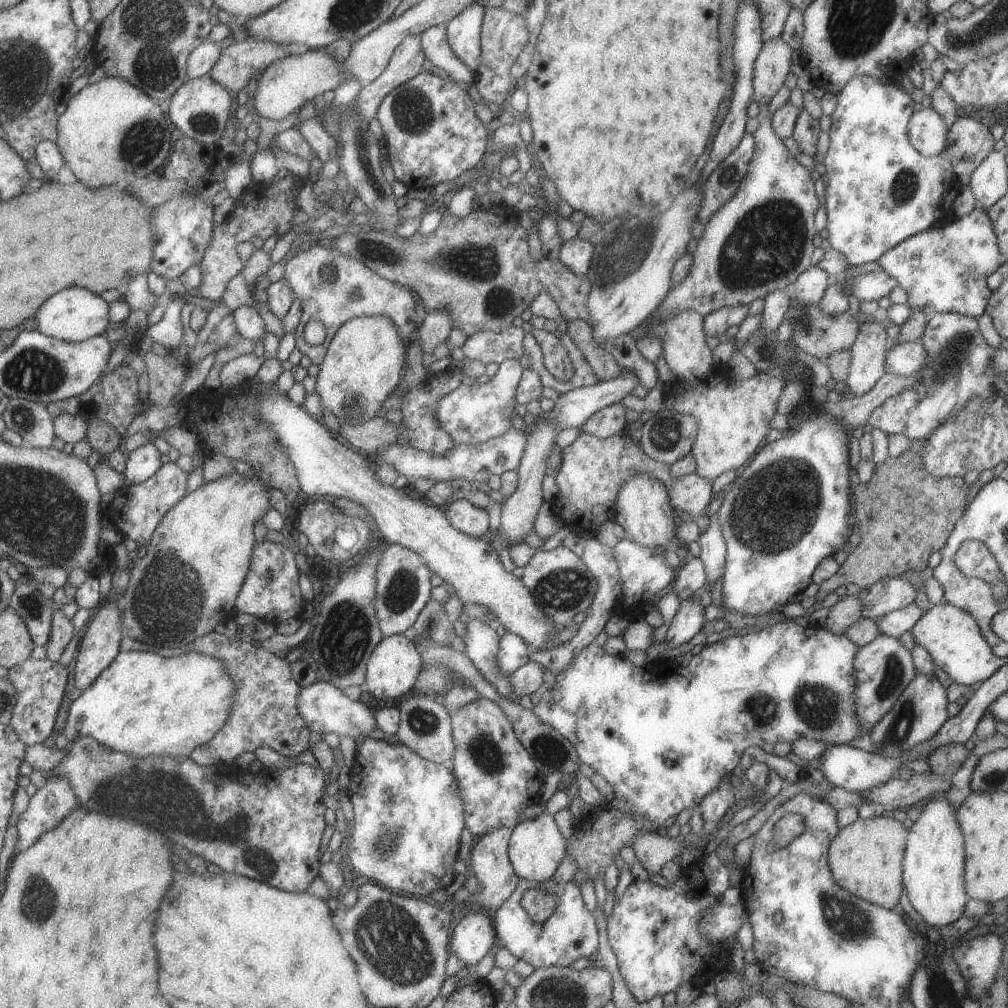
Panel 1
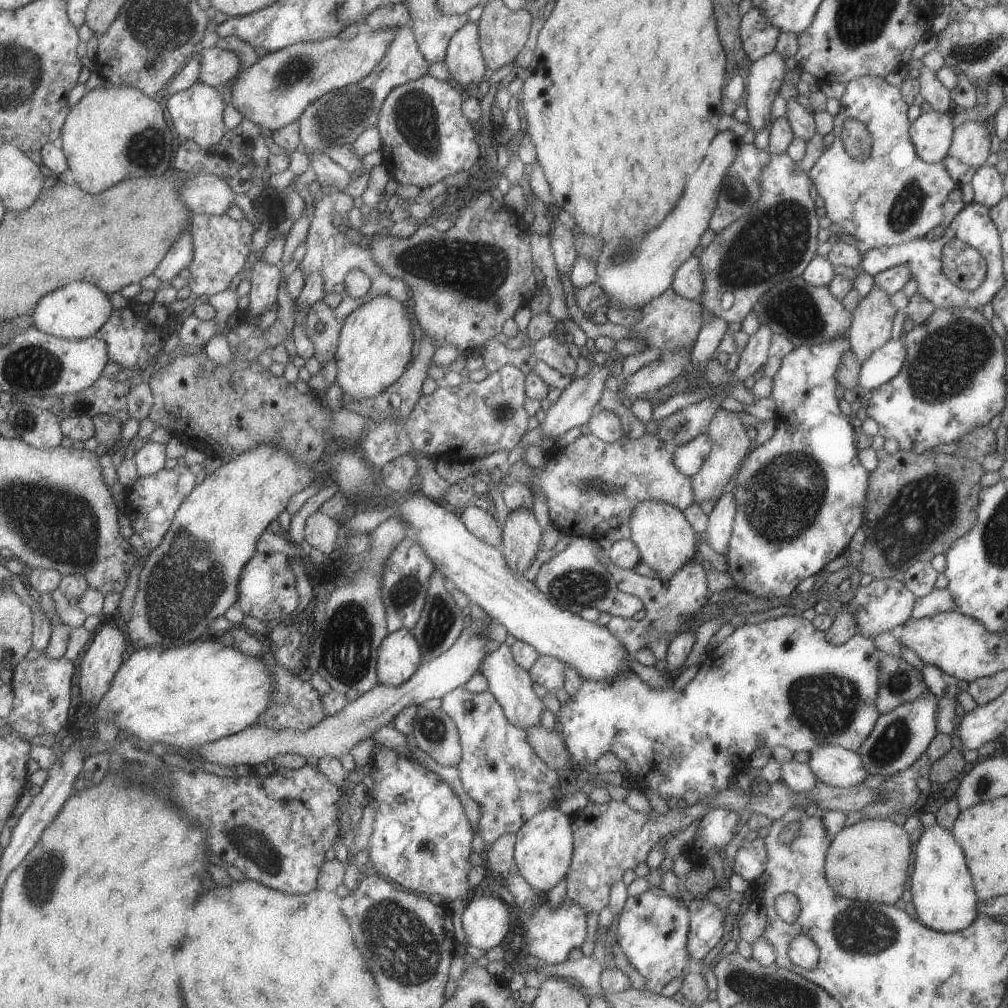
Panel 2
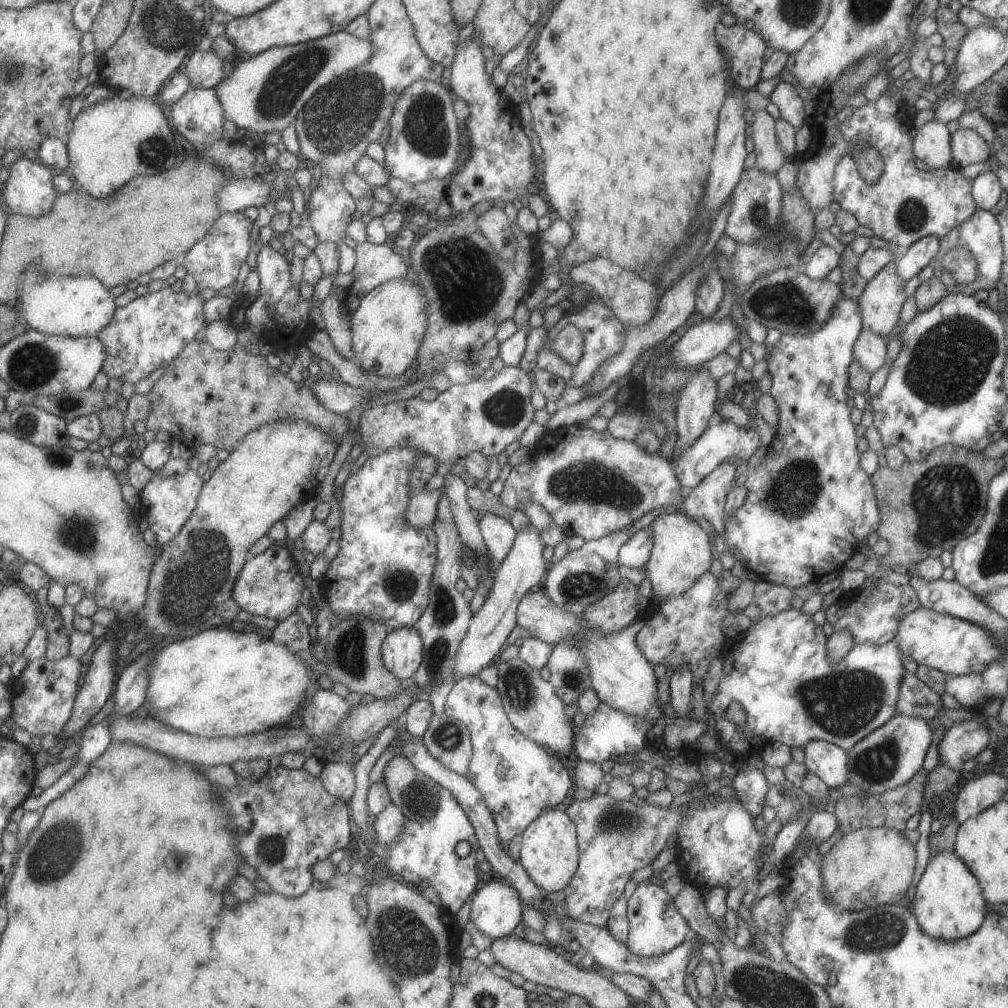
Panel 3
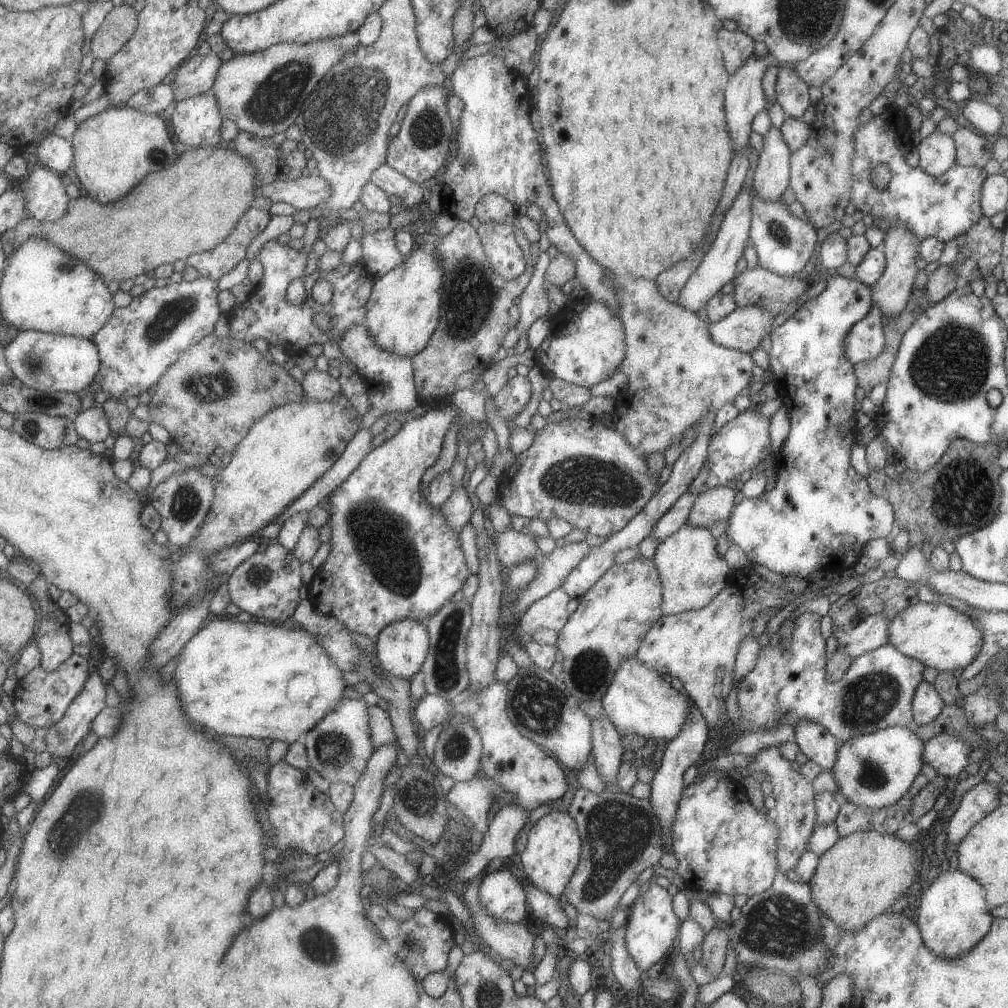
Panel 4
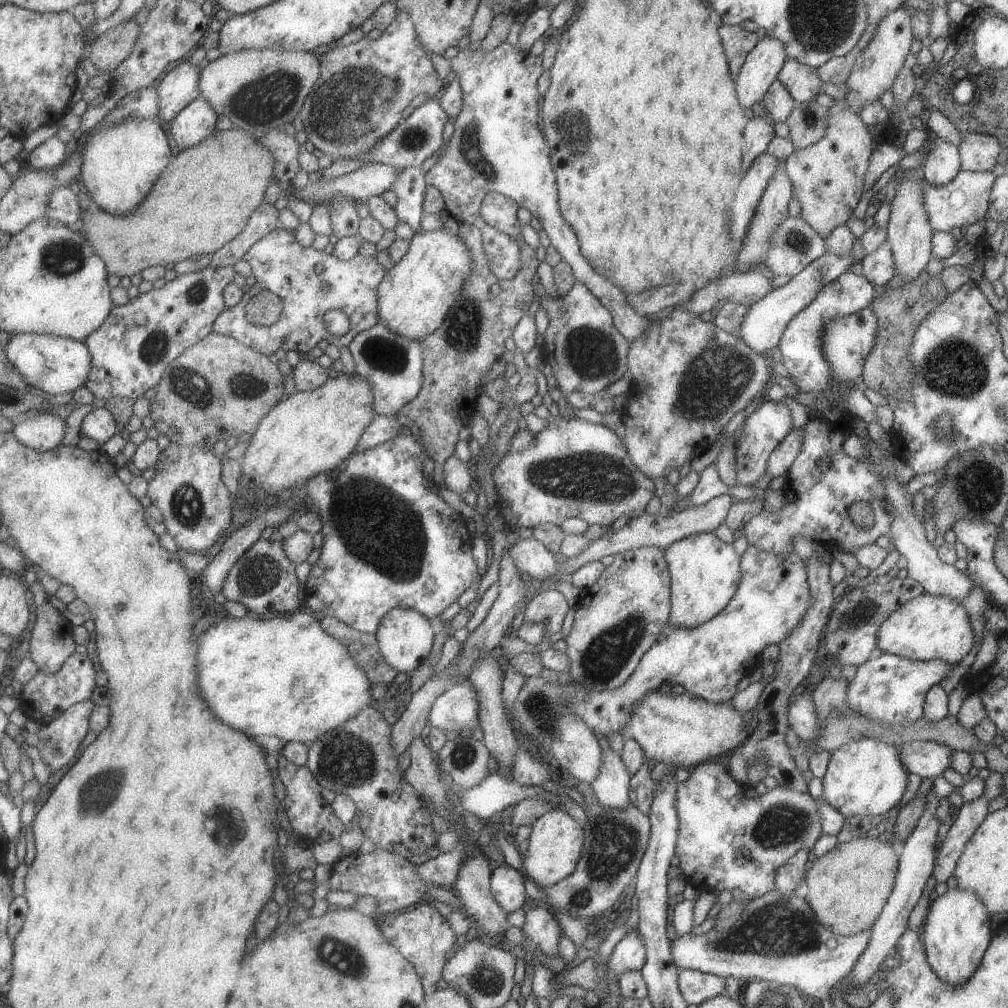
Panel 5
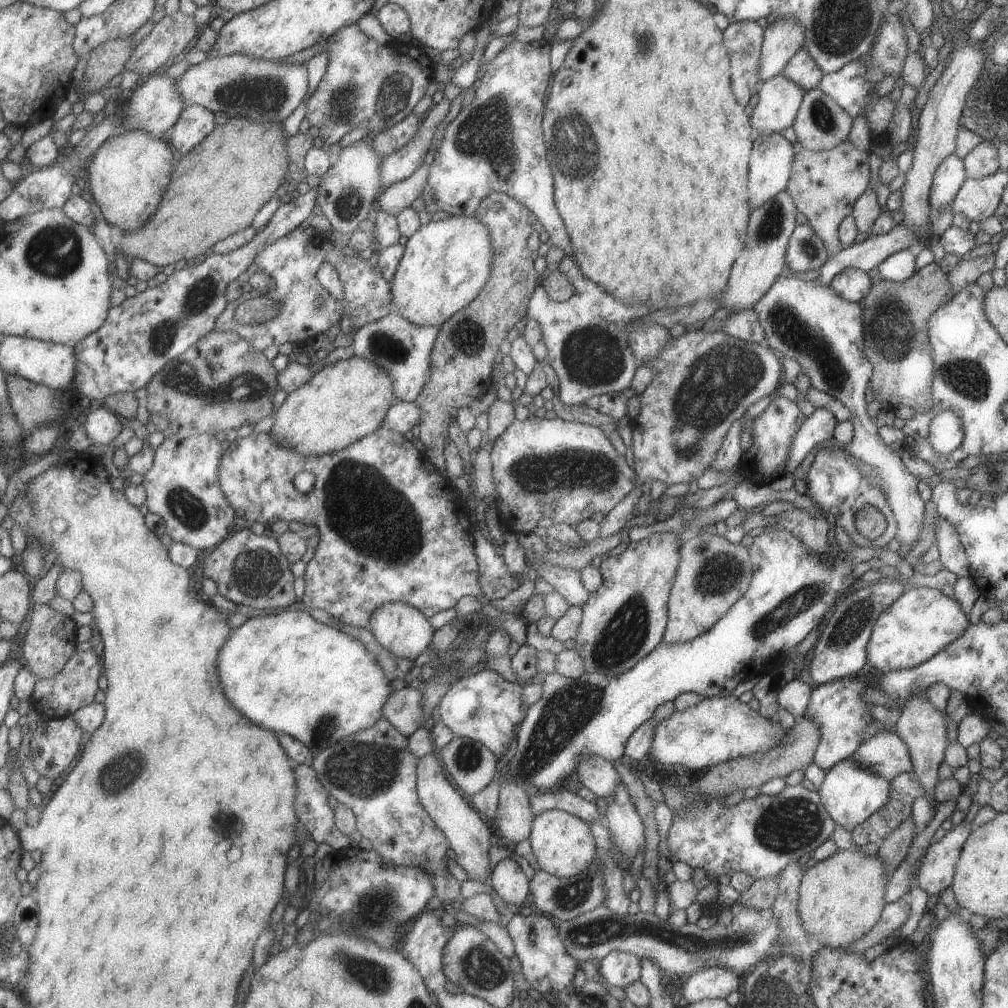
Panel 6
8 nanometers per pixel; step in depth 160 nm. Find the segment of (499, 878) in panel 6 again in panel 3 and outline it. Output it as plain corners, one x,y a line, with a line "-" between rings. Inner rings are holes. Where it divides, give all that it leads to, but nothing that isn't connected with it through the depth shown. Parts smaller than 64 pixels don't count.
489,880
471,898
469,920
477,930
498,939
521,927
521,900
505,880

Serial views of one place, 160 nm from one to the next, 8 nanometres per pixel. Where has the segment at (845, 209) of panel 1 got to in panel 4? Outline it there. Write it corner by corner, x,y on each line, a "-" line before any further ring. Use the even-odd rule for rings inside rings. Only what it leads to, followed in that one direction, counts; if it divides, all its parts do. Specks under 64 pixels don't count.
886,113
873,115
871,120
855,131
854,153
850,162
851,210
870,214
874,221
885,218
891,225
905,225
919,240
939,238
943,242
955,239
969,230
982,216
980,192
987,173
983,168
964,167
955,163
941,176
925,174
918,166
905,164
905,154
913,147
907,128
891,124
-
877,164
886,164
890,170
887,186
879,191
871,186
869,172

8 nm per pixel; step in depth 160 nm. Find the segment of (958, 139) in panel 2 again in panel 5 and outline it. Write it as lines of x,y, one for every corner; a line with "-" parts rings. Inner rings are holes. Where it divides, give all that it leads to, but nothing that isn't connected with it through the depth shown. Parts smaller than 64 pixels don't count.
970,129
959,144
958,153
961,171
991,171
997,163
1002,147
993,133
975,133

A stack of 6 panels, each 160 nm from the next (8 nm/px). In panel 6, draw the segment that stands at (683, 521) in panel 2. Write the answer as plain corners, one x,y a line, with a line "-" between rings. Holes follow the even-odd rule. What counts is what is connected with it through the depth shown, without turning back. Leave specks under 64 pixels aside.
692,534
683,538
679,547
680,561
666,602
667,622
662,642
668,645
684,643
709,630
747,590
752,579
752,564
748,547
740,543
729,543
720,535

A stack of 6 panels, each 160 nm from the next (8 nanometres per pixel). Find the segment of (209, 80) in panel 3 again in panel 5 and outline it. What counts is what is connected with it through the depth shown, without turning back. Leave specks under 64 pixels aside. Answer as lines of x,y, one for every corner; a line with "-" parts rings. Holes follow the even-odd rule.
186,60
176,64
157,84
161,112
159,120
172,123
194,100
201,98
200,72
205,61
193,66

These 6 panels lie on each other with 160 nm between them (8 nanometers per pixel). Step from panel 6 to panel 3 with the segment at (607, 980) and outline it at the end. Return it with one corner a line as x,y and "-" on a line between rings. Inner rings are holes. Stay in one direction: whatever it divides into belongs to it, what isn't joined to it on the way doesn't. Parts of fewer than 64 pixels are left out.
650,879
640,882
626,901
626,917
628,937
625,945
629,952
640,957
659,956
674,949
690,936
690,928
677,912
672,899
663,887
656,886

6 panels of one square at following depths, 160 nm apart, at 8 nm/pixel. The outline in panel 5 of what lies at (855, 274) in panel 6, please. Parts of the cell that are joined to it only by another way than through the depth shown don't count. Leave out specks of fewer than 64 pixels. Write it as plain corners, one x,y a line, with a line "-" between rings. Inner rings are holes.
847,271
822,286
815,298
789,319
781,335
778,350
781,364
788,370
790,381
798,388
798,392
818,392
819,394
822,390
828,389
843,395
838,385
832,380
828,362
822,353
822,330
826,322
869,307
876,294
876,287
872,282
863,275
855,275

